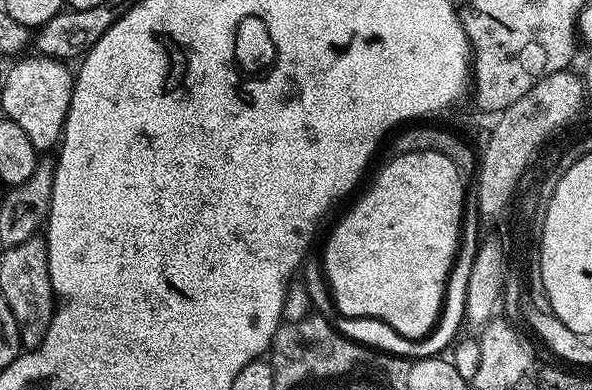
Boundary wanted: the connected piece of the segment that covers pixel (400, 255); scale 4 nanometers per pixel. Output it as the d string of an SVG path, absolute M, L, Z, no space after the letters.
M416 151L406 155L394 154L392 158L393 160L378 173L377 180L369 187L369 192L338 221L337 228L330 233L329 240L325 243L323 270L333 296L333 306L340 314L347 316L348 319L378 319L380 323L391 325L391 329L395 329L400 335L405 335L409 339L421 339L433 330L443 311L445 284L449 282L449 272L453 270L453 261L457 258L467 187L461 180L457 166L447 157L443 157L443 153Z

